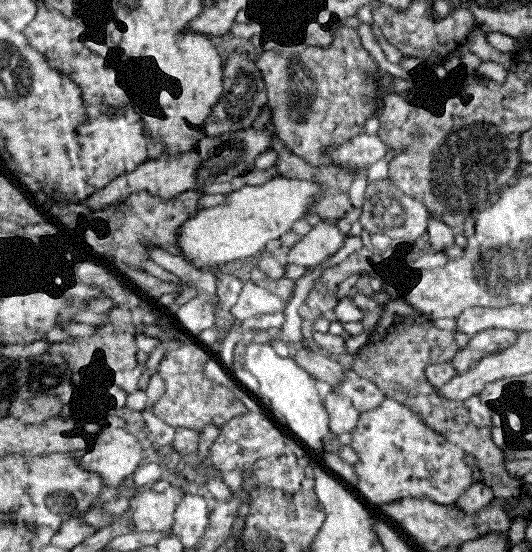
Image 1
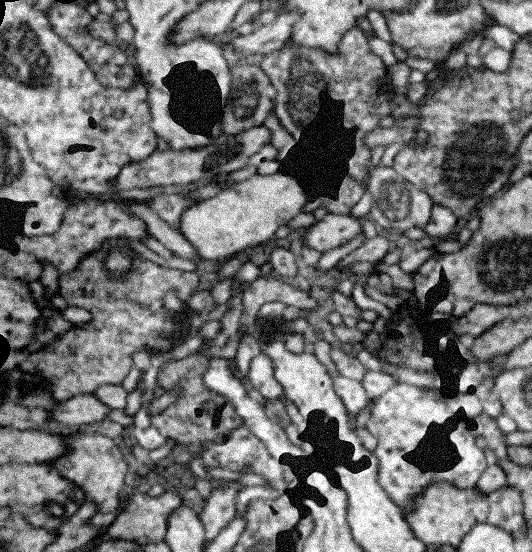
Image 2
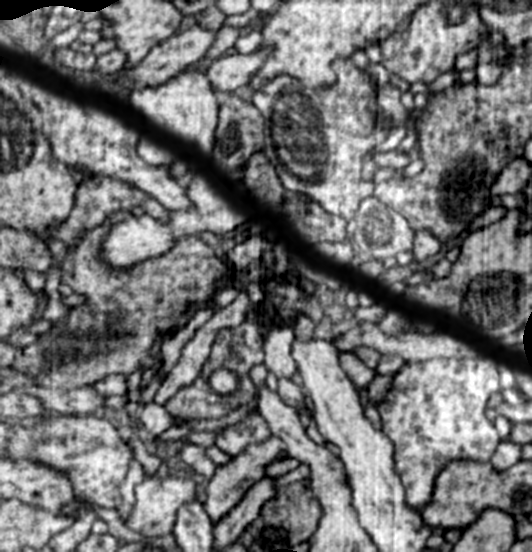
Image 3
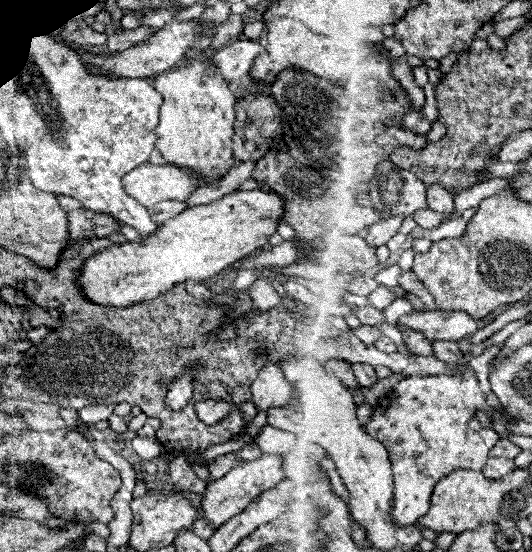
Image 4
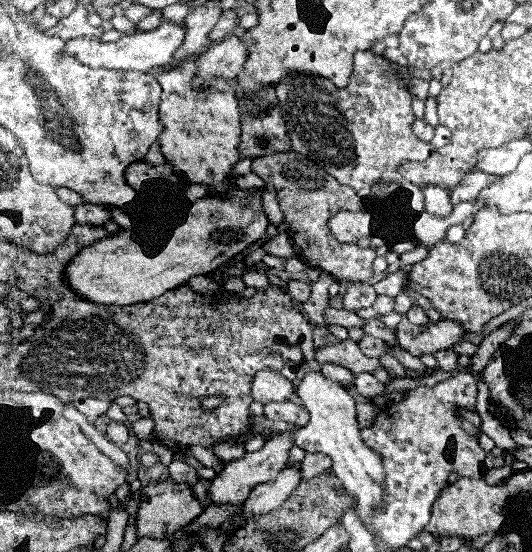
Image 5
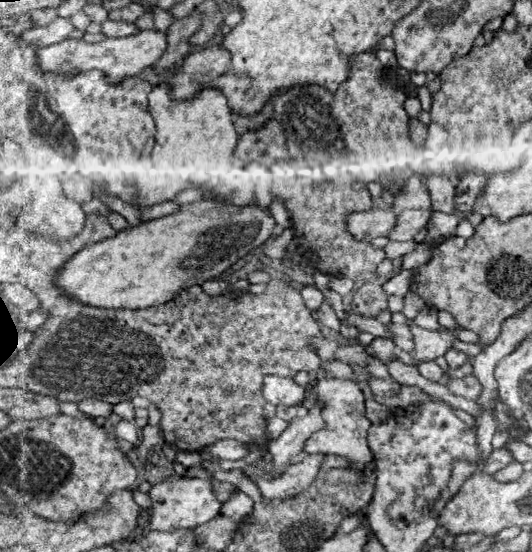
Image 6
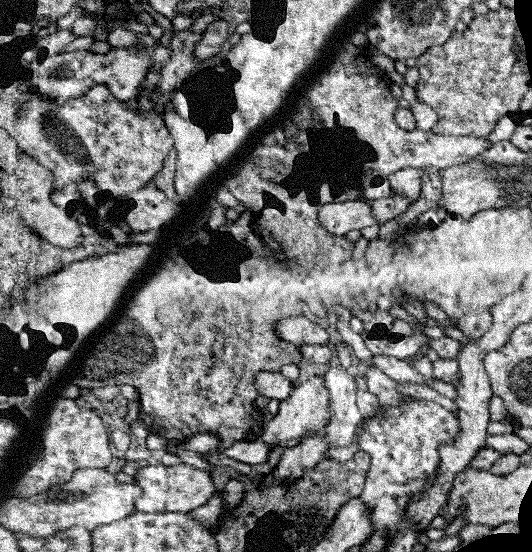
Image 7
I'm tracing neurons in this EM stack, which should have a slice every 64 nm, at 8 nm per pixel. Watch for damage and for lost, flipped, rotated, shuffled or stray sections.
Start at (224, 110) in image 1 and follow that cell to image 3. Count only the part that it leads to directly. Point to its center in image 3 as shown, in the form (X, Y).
(240, 134)

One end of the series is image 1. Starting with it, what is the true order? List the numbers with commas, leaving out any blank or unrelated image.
1, 2, 3, 4, 5, 6, 7

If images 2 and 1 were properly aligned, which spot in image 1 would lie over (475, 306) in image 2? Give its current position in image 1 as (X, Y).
(468, 312)

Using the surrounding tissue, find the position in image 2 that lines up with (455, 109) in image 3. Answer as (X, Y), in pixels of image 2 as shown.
(465, 89)

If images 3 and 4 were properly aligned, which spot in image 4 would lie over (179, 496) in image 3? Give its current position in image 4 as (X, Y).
(173, 515)

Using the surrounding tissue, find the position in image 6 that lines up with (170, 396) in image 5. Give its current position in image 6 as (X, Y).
(179, 396)

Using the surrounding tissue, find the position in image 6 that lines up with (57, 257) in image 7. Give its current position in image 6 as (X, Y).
(60, 244)

